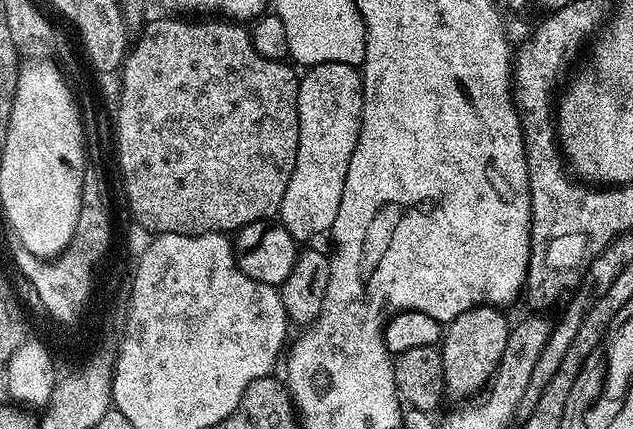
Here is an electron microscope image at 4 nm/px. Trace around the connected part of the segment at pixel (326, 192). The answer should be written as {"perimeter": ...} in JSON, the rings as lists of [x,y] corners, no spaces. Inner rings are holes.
{"perimeter":[[[325,63],[316,64],[308,72],[307,76],[300,79],[298,88],[298,152],[297,162],[293,166],[293,174],[289,178],[289,186],[285,186],[285,198],[281,198],[281,206],[277,217],[278,223],[290,234],[296,242],[303,240],[315,240],[319,235],[330,233],[333,226],[333,218],[337,218],[337,206],[341,206],[341,194],[345,190],[345,174],[349,170],[349,158],[356,149],[357,138],[360,134],[361,118],[363,117],[363,80],[360,71],[350,64]]]}

